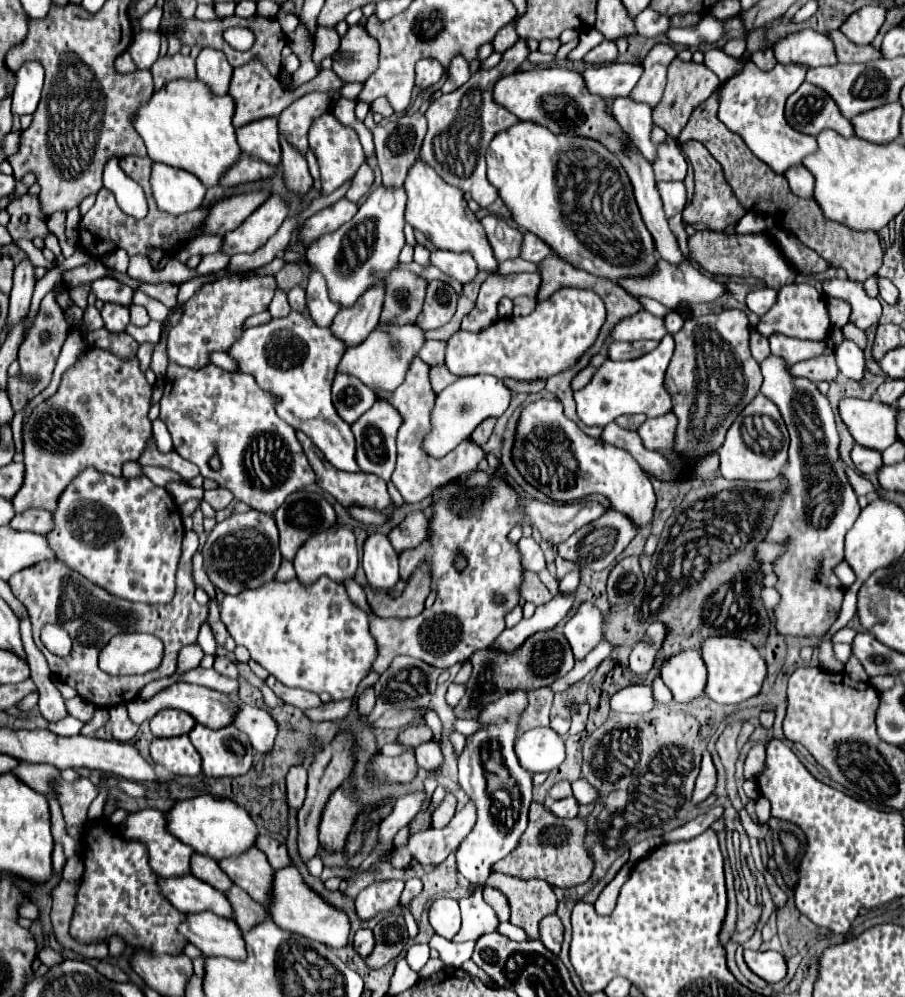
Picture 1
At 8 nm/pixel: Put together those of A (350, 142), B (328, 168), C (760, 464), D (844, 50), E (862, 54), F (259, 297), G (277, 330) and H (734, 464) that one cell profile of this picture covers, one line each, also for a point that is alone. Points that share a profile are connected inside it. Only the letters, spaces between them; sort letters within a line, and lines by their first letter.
A B
C H
D E
F
G

